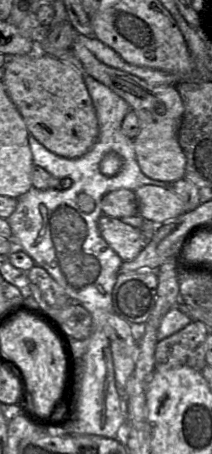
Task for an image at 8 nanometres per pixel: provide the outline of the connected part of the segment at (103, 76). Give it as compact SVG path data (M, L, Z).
M78 36L71 50L82 63L87 75L103 83L124 99L138 116L140 133L133 142L136 160L143 174L150 179L167 183L182 179L185 175L186 158L178 142L178 132L184 105L175 86L151 85L134 75L102 63L78 41Z

